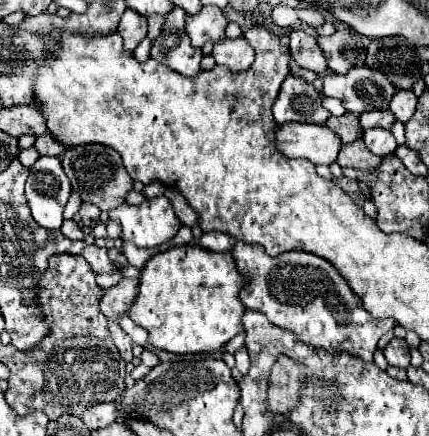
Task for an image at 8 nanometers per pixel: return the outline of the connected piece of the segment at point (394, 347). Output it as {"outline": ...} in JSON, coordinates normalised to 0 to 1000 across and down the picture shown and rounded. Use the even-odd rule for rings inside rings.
{"outline":[[[916,773],[911,787],[893,800],[893,814],[902,819],[902,833],[916,842],[953,842],[958,814],[953,814],[953,791],[944,778]]]}

